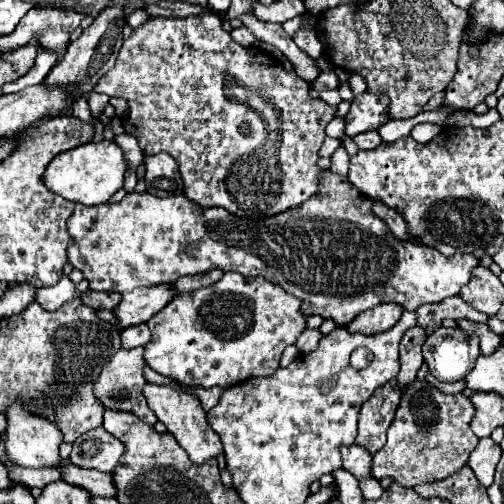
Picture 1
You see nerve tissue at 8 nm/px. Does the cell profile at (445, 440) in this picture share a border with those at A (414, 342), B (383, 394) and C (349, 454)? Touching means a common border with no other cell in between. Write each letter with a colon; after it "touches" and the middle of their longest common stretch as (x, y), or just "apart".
A: touches (410, 384)
B: touches (388, 425)
C: touches (371, 467)

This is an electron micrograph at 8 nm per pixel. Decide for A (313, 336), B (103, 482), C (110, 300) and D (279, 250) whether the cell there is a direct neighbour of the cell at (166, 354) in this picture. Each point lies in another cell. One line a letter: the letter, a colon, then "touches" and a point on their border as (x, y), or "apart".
A: touches (300, 335)
B: apart
C: apart
D: touches (273, 283)

